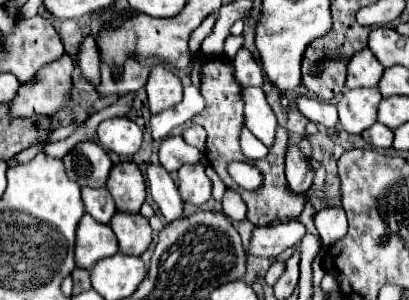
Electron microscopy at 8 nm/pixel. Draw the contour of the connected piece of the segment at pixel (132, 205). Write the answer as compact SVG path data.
M121 162L113 166L107 180L107 190L121 212L139 212L147 196L145 178L135 162Z

